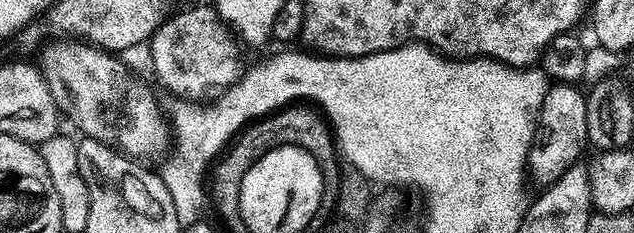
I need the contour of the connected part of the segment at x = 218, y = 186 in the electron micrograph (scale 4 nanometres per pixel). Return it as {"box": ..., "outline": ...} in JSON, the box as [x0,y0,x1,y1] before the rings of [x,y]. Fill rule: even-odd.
{"box":[209,103,341,206],"outline":[[[292,103],[263,119],[267,125],[261,124],[260,120],[254,122],[259,129],[255,127],[255,137],[251,137],[251,141],[243,141],[243,145],[239,145],[239,149],[235,149],[235,153],[227,149],[225,156],[214,162],[209,173],[209,201],[212,206],[235,205],[235,197],[241,199],[241,183],[245,179],[245,171],[249,171],[249,167],[253,167],[251,157],[255,157],[255,153],[259,153],[259,133],[271,133],[271,137],[275,137],[275,141],[285,142],[287,137],[295,137],[295,133],[287,133],[287,129],[307,129],[307,141],[303,141],[301,147],[305,151],[315,154],[317,167],[321,173],[327,173],[327,181],[331,181],[331,185],[335,185],[335,171],[341,167],[341,157],[337,152],[333,130],[318,108],[308,107],[303,103]]]}

